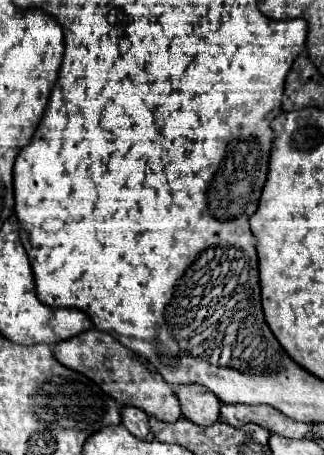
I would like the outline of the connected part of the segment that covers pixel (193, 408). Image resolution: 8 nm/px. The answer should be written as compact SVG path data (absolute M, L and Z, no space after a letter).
M177 385L173 391L181 403L181 415L191 419L191 423L207 427L219 419L221 401L203 385Z

